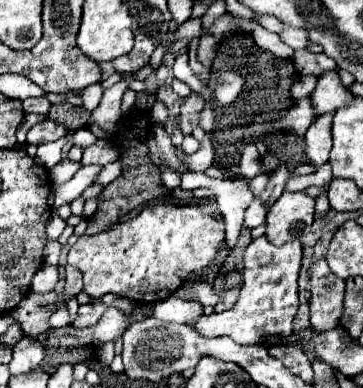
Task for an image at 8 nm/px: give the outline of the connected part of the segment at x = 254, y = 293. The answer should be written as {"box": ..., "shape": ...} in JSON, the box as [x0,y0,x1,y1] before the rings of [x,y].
{"box":[196,236,304,344],"shape":[[[266,236],[252,240],[244,250],[244,286],[238,302],[226,312],[202,316],[196,328],[204,322],[206,338],[230,336],[238,344],[266,344],[266,336],[290,336],[290,332],[294,332],[292,322],[298,310],[298,272],[302,266],[302,256],[304,246],[298,240],[282,246],[272,246]]]}

